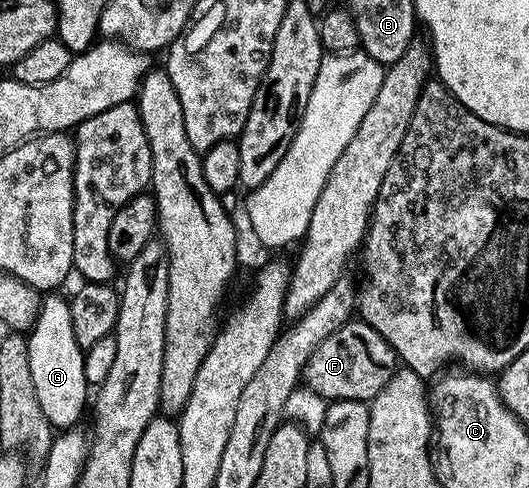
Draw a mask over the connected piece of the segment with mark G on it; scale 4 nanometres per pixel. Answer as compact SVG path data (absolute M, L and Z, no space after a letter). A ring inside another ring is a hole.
M49 295L42 300L41 311L37 314L37 321L27 338L30 351L31 374L32 378L35 379L35 388L39 397L39 404L41 404L43 409L43 415L49 420L54 430L64 431L74 428L80 422L77 420L84 413L87 413L85 400L88 397L90 400L91 386L85 377L85 354L75 339L75 331L71 325L71 311L69 310L68 300L64 296L62 298L57 296L61 295Z

